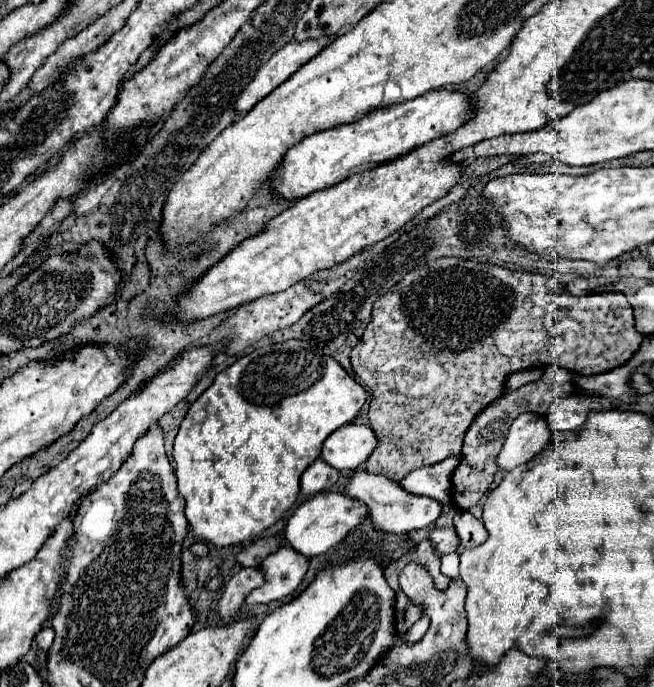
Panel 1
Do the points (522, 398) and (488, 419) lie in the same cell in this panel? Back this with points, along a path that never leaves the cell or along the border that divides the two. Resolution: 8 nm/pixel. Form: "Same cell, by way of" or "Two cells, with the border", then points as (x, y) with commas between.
Same cell, by way of (493, 414)

